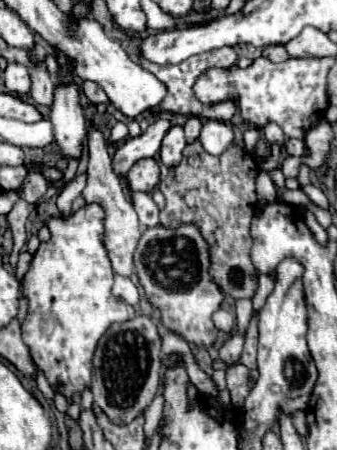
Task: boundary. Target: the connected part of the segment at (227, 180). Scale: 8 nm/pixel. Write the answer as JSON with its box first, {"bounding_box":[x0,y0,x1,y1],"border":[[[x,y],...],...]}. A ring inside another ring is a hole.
{"bounding_box":[159,139,257,299],"border":[[[195,139],[183,149],[181,163],[171,167],[169,175],[159,183],[167,199],[161,211],[161,223],[165,227],[179,227],[183,223],[195,223],[199,227],[211,247],[211,277],[233,299],[253,297],[257,289],[257,275],[249,257],[249,225],[257,209],[257,173],[257,163],[241,145],[229,147],[225,153],[213,157]]]}

